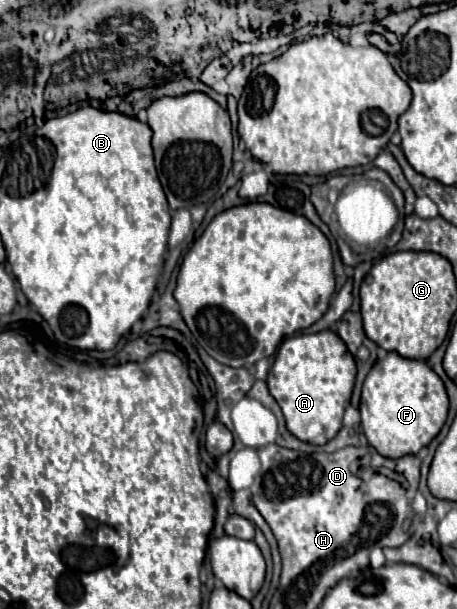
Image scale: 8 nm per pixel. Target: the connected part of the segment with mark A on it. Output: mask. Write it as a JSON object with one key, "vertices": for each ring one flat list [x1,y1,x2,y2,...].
{"vertices":[[331,332,295,334,281,342,275,362,267,374,269,394,281,406,287,430,301,442,323,446,341,430,345,406,351,400,355,384,355,360,341,338]]}

